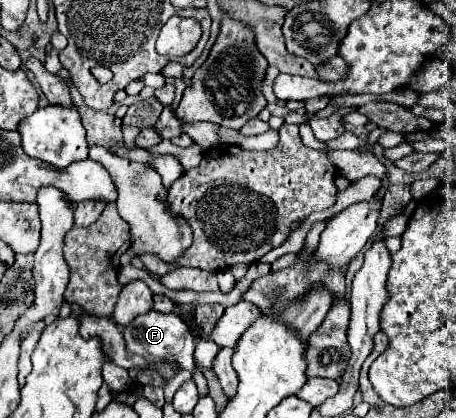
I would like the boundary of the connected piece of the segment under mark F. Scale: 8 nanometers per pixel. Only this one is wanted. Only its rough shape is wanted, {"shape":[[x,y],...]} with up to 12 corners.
{"shape":[[147,312],[123,328],[149,362],[195,370],[195,338],[175,314]]}

